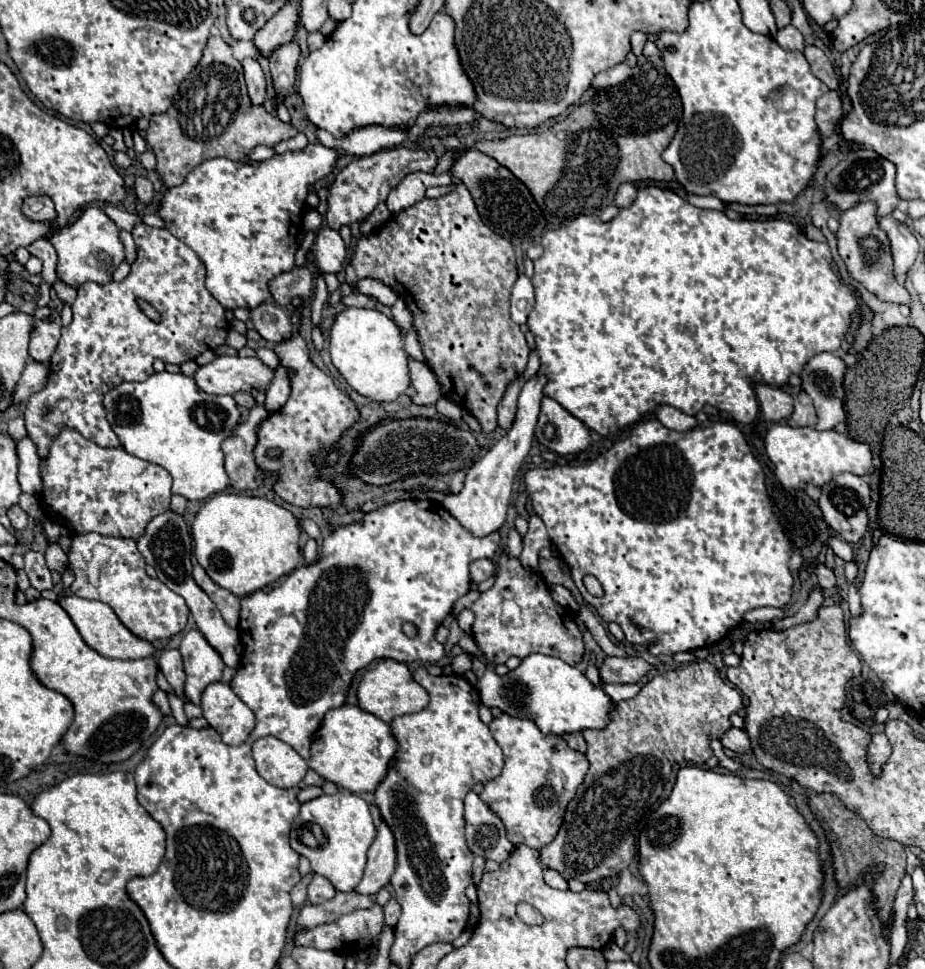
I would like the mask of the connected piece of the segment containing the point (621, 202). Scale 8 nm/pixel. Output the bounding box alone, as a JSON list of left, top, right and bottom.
[614,183,636,209]

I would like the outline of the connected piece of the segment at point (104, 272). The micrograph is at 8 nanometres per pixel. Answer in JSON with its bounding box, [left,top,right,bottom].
[46,207,124,289]

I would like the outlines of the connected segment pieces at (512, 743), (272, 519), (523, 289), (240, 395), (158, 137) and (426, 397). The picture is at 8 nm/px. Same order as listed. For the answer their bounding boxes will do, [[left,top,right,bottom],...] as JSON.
[[480,713,590,849],[190,493,300,597],[510,275,534,325],[232,391,256,409],[146,37,296,189],[408,359,442,405]]

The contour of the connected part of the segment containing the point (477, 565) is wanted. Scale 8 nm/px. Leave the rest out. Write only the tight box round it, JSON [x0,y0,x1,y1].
[470,559,494,585]

